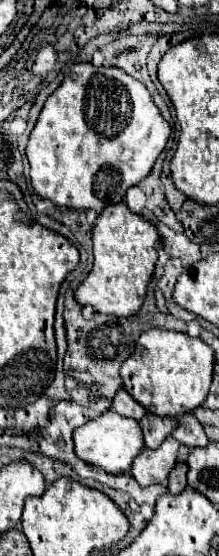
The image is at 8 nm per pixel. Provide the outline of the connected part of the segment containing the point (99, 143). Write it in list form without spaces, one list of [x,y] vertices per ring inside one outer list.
[[[75,64],[75,66],[71,66],[71,72],[69,72],[69,76],[65,76],[61,86],[47,98],[47,102],[45,102],[41,114],[39,114],[39,120],[37,120],[37,124],[35,124],[33,132],[31,132],[31,138],[29,138],[29,144],[27,144],[27,158],[29,158],[29,164],[31,164],[33,190],[39,194],[39,198],[51,200],[55,206],[67,206],[67,208],[75,208],[75,210],[93,208],[95,212],[101,212],[109,204],[123,202],[125,190],[129,186],[135,186],[137,182],[141,182],[151,172],[157,156],[163,152],[163,148],[167,144],[169,134],[171,134],[171,128],[169,128],[167,120],[159,114],[159,110],[153,104],[147,88],[139,80],[131,78],[125,72],[87,72],[87,64]]]

